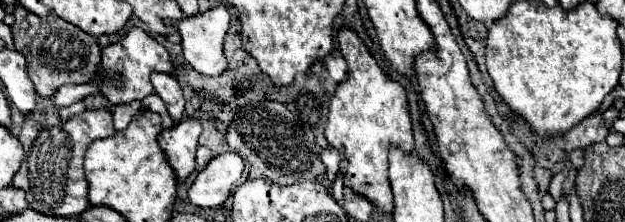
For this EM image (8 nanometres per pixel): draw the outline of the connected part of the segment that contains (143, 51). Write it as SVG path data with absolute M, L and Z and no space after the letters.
M132 27L118 43L110 43L108 47L102 49L102 63L98 65L92 83L112 105L142 101L146 95L154 91L150 83L152 71L172 73L168 51L158 41L154 41L146 31L142 31L140 27Z

